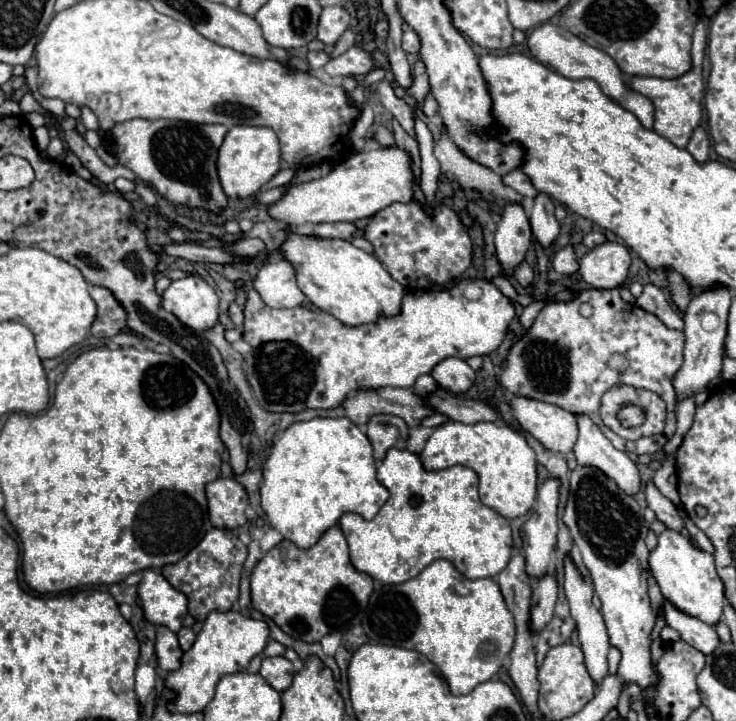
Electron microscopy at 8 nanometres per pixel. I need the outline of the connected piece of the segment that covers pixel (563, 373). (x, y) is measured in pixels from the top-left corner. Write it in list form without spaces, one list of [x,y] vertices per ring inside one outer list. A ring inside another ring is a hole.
[[[590,288],[590,290],[582,290],[580,296],[572,302],[546,304],[540,310],[540,314],[536,316],[532,328],[528,328],[524,332],[524,336],[518,342],[514,342],[514,346],[510,348],[506,360],[502,362],[502,366],[498,370],[498,380],[506,390],[510,390],[516,396],[556,404],[568,412],[574,412],[574,414],[586,414],[588,418],[592,418],[594,424],[598,424],[598,428],[614,444],[616,450],[634,452],[634,454],[642,456],[642,454],[658,452],[660,438],[662,438],[662,446],[664,446],[670,440],[670,436],[674,434],[674,428],[676,428],[674,408],[676,408],[678,398],[676,398],[676,390],[672,386],[672,378],[680,370],[682,362],[684,362],[684,334],[682,332],[666,328],[664,322],[660,322],[660,318],[656,318],[654,314],[648,314],[646,310],[640,310],[640,306],[632,306],[632,304],[624,302],[620,298],[618,290],[594,290],[594,288]],[[584,302],[588,302],[592,307],[583,308],[580,304],[584,304]],[[614,384],[630,384],[634,388],[646,388],[646,390],[652,390],[664,398],[664,402],[668,404],[670,416],[668,416],[666,430],[662,432],[662,436],[648,436],[648,438],[628,442],[602,424],[600,414],[598,414],[600,398]]]

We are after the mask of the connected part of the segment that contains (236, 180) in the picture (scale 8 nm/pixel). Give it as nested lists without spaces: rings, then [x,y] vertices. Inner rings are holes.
[[[234,126],[228,130],[218,150],[218,178],[228,198],[254,196],[280,170],[280,144],[270,128]]]

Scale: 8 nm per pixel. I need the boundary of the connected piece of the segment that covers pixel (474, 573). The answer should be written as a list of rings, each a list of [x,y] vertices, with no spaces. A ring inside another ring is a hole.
[[[388,450],[386,458],[382,462],[378,462],[378,480],[388,488],[390,492],[390,498],[388,502],[380,508],[380,512],[372,518],[372,520],[364,520],[360,514],[352,514],[352,512],[346,512],[342,518],[340,518],[340,530],[344,532],[344,536],[348,538],[348,546],[350,546],[350,560],[354,564],[356,570],[360,572],[366,572],[370,574],[372,578],[380,580],[382,584],[400,584],[400,582],[406,582],[410,578],[414,578],[416,574],[420,574],[428,564],[432,564],[434,560],[438,558],[446,558],[450,562],[454,562],[454,566],[470,580],[476,580],[476,578],[488,578],[488,576],[496,576],[500,574],[500,570],[504,570],[504,566],[510,562],[512,558],[512,532],[510,532],[510,524],[504,516],[500,516],[496,510],[484,506],[478,498],[478,474],[472,470],[472,468],[466,468],[466,466],[452,466],[452,468],[446,468],[446,470],[436,470],[436,472],[428,472],[424,470],[422,462],[420,462],[420,456],[410,452],[410,450]]]

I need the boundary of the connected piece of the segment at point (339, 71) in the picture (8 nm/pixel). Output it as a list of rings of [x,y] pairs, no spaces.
[[[352,46],[348,52],[344,52],[338,58],[332,58],[326,66],[324,72],[328,72],[330,76],[364,76],[366,72],[370,72],[372,66],[372,58],[368,52],[364,52],[358,46]]]

